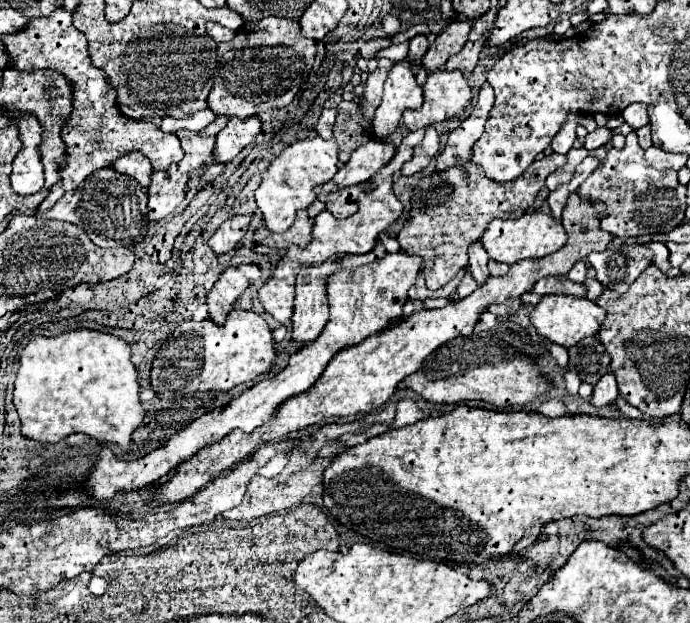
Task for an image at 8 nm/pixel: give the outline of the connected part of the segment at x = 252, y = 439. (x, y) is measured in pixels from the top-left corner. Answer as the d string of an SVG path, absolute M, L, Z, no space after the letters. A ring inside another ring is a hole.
M570 195L570 203L566 203L566 211L562 213L562 225L568 233L566 247L562 251L556 251L554 255L546 255L546 259L522 259L522 263L510 265L510 271L502 277L488 277L484 285L480 285L474 293L470 293L464 299L450 299L446 307L442 309L422 309L406 319L398 319L394 325L378 331L372 337L366 337L358 345L344 347L334 355L334 359L328 363L326 371L322 373L322 379L308 391L308 395L298 395L298 399L288 399L282 405L282 411L278 411L278 419L264 423L262 427L256 427L252 433L244 431L232 431L222 441L206 447L198 455L198 489L210 479L228 473L234 469L236 463L248 459L252 451L256 451L262 443L282 439L292 431L304 429L314 423L322 423L328 417L346 417L356 413L366 413L372 409L378 409L384 405L396 391L396 385L418 371L418 367L424 363L424 359L436 351L438 347L446 345L448 341L456 339L458 335L470 335L480 315L492 305L492 303L504 303L512 297L522 297L528 293L534 283L540 277L548 275L568 275L570 267L586 259L590 251L604 251L610 243L612 235L600 231L600 221L606 217L606 209L600 203L588 203L584 199L578 199L578 195Z

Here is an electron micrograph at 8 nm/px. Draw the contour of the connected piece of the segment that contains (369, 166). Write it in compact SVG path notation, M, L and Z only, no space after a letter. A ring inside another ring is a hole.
M370 139L368 143L360 145L352 153L348 163L344 163L338 169L338 173L326 185L322 185L322 189L332 191L336 187L350 187L350 185L368 181L374 173L378 173L392 159L394 151L396 151L394 145L380 139Z

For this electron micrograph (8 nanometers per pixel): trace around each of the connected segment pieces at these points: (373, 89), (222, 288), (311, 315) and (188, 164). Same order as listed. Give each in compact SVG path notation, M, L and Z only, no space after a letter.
M378 59L376 71L372 71L370 77L368 77L368 81L366 81L366 89L364 89L364 95L360 99L360 111L362 111L362 115L368 121L374 117L374 111L380 105L382 85L386 81L386 75L388 75L390 67L392 67L392 61L390 59Z
M214 283L214 287L210 289L210 293L206 295L206 303L208 303L208 313L210 319L214 319L214 323L222 325L226 321L226 315L234 309L232 303L234 299L230 299L230 283Z
M378 239L378 243L374 245L372 251L364 253L364 255L332 255L330 259L326 259L322 265L316 267L302 267L298 277L296 277L296 297L294 297L294 309L296 313L292 315L292 339L302 342L304 345L311 343L322 332L322 325L328 323L328 295L326 295L326 281L328 277L340 269L340 265L350 265L350 267L358 267L370 261L380 261L386 255L386 249L382 245L382 241Z
M216 115L216 119L210 123L210 127L204 127L202 131L188 131L180 129L176 135L184 149L184 159L180 161L178 169L186 175L198 175L206 165L212 163L212 153L216 145L216 133L222 131L222 127L228 123L230 117Z

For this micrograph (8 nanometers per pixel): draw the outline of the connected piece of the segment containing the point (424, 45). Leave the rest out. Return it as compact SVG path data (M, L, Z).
M416 35L414 39L410 39L410 51L408 51L408 61L412 63L412 65L420 65L420 61L422 61L422 57L424 57L424 53L428 51L428 39L426 39L426 35Z

